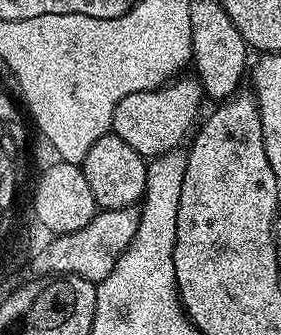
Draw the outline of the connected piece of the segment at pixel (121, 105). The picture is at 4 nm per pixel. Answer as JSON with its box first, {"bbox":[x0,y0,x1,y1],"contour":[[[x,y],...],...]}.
{"bbox":[111,75,204,158],"contour":[[[179,75],[160,88],[128,94],[116,102],[111,122],[113,135],[128,142],[128,146],[132,146],[132,150],[136,150],[136,154],[143,158],[162,156],[165,152],[181,149],[191,139],[199,123],[198,103],[204,100],[201,84],[193,75],[186,75]]]}

